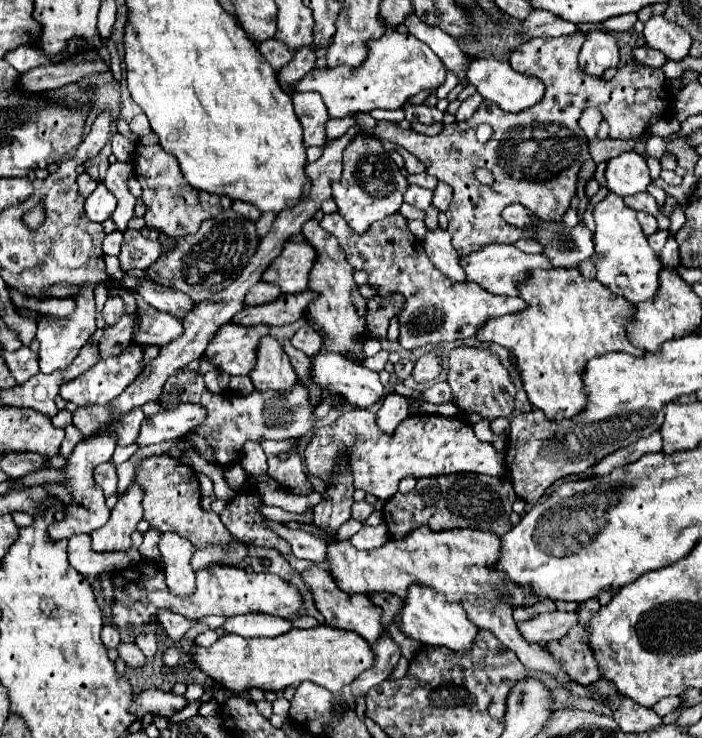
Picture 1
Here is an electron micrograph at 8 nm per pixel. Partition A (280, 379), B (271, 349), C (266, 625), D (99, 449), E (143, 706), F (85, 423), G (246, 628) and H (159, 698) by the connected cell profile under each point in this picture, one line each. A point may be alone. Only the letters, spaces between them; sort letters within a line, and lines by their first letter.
A B
C G
D
E H
F

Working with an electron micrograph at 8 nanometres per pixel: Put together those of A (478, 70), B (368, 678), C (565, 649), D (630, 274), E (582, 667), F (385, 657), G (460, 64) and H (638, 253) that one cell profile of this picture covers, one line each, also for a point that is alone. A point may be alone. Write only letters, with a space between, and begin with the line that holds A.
A
B F
C E
D H
G

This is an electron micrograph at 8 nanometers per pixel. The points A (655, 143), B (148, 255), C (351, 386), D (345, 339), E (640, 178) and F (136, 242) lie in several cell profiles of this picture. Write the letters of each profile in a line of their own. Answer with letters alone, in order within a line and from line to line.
A
B F
C
D
E

